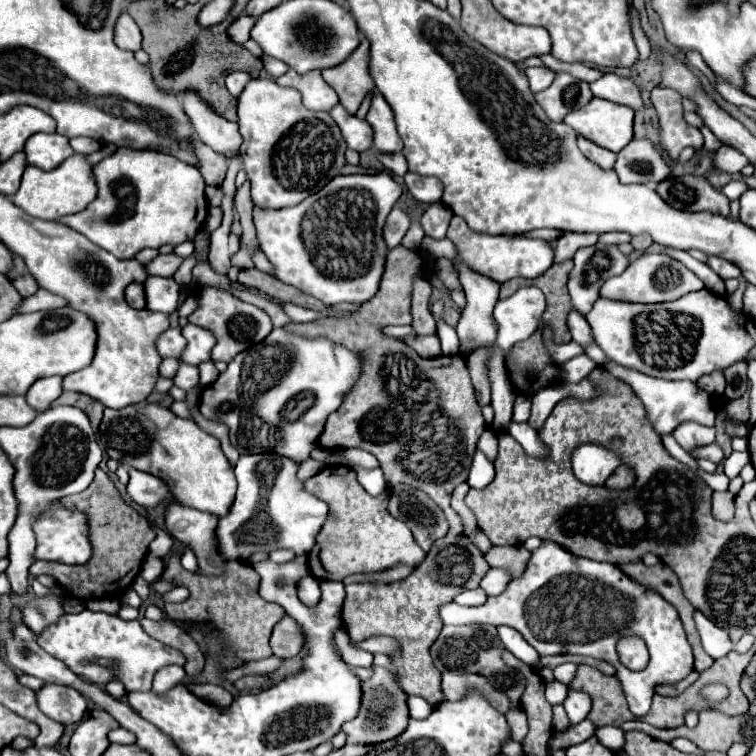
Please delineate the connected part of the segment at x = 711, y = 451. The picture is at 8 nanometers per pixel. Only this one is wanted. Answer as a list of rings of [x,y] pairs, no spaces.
[[[714,442],[714,444],[710,444],[710,446],[698,448],[696,452],[692,452],[692,456],[694,456],[694,458],[706,458],[706,460],[712,460],[714,464],[720,464],[722,458],[724,458],[724,452],[722,452],[722,448]]]

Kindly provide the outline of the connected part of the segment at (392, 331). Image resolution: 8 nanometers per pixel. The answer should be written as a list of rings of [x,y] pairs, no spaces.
[[[411,325],[408,326],[388,326],[383,330],[389,336],[402,339],[407,336],[416,336],[416,333]]]

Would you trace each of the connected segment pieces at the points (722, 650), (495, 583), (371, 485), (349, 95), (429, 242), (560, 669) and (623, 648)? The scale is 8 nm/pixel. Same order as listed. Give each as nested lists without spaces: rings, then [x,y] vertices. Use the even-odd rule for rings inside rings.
[[[698,610],[694,612],[694,622],[696,622],[696,630],[698,630],[700,640],[702,640],[702,648],[714,660],[726,656],[734,648],[734,644],[730,642],[728,634],[726,632],[720,632],[718,626],[714,622],[710,622],[706,616],[702,616]]]
[[[490,568],[488,574],[486,574],[486,576],[482,578],[482,582],[480,582],[480,588],[482,588],[488,596],[498,596],[498,594],[506,588],[506,582],[510,582],[510,574],[508,574],[508,572]]]
[[[380,468],[374,470],[360,470],[358,472],[358,482],[362,484],[362,488],[370,494],[370,496],[380,496],[388,486],[384,480],[384,474]]]
[[[362,38],[360,46],[350,54],[346,62],[330,70],[322,70],[322,78],[334,88],[340,104],[350,114],[356,114],[360,102],[370,90],[374,90],[374,82],[368,74],[368,40]]]
[[[426,236],[426,238],[422,240],[422,250],[424,250],[428,256],[446,256],[446,258],[450,258],[450,260],[458,258],[456,246],[454,246],[448,238],[444,238],[444,240],[434,240],[434,238]]]
[[[560,664],[554,668],[554,678],[562,684],[568,684],[570,678],[574,678],[574,670],[576,670],[576,664]]]
[[[636,636],[622,638],[618,642],[618,656],[620,656],[620,662],[630,670],[644,670],[646,662],[649,661],[649,653],[644,642]]]

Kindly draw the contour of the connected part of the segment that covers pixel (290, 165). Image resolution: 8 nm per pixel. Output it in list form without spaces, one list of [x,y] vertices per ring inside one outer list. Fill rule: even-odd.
[[[254,78],[246,84],[244,92],[238,96],[238,126],[244,138],[240,156],[248,180],[252,182],[252,200],[256,206],[262,208],[296,206],[298,202],[302,202],[304,198],[326,186],[334,176],[338,176],[342,166],[346,164],[344,160],[346,142],[342,140],[340,130],[330,118],[330,114],[306,110],[302,106],[298,90],[282,88],[270,78]]]

